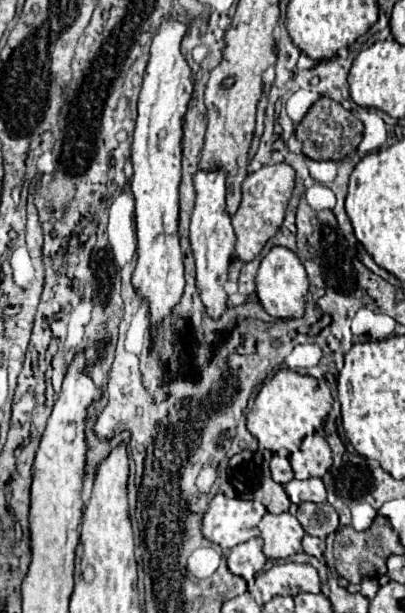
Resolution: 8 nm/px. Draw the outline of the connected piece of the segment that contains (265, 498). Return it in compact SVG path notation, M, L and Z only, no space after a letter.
M242 451L230 459L228 483L240 499L260 501L268 513L286 513L290 507L284 487L272 481L268 461L258 451Z

